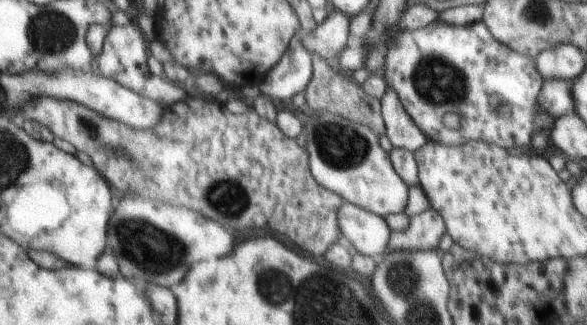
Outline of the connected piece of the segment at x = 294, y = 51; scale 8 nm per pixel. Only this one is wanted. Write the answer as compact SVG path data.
M301 32L293 35L291 45L279 62L266 74L259 89L273 100L293 99L309 87L313 76L312 55L301 43Z

